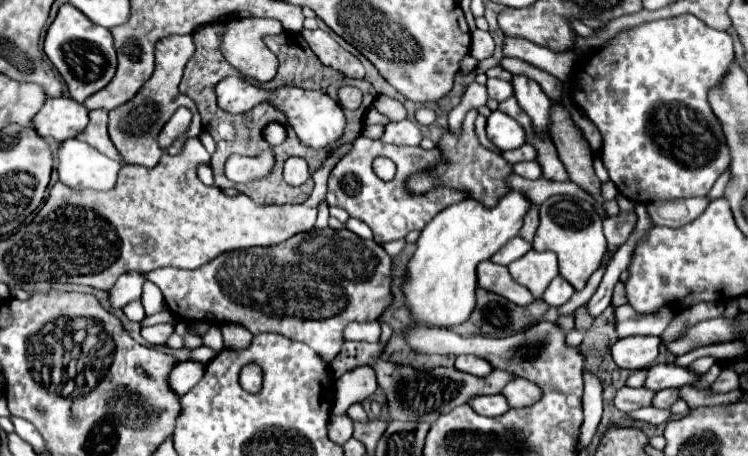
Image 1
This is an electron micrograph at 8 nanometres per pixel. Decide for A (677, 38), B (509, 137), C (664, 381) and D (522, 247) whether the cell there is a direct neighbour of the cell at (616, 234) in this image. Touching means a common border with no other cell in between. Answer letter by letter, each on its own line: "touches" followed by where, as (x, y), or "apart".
A: touches (627, 198)
B: apart
C: apart
D: apart

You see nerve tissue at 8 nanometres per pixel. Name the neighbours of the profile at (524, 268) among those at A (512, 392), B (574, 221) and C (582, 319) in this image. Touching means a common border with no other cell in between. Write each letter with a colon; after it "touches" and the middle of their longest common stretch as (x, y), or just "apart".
A: apart
B: touches (550, 251)
C: apart

